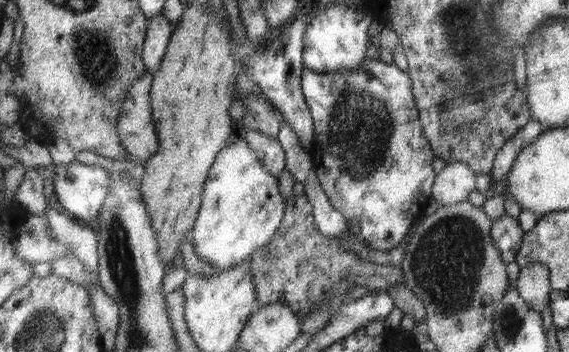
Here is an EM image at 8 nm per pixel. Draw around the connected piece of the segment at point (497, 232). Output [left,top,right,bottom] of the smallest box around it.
[491,213,525,264]

